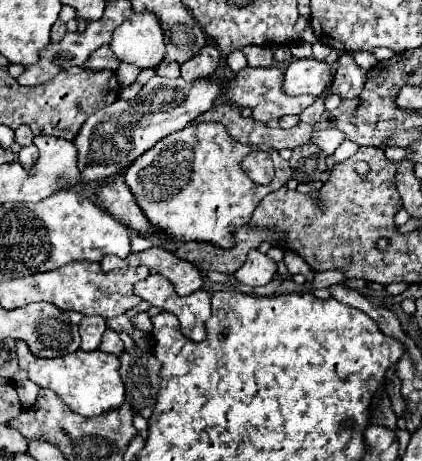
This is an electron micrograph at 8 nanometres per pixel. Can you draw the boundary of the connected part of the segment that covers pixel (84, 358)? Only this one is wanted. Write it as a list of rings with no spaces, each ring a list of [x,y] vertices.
[[[16,341],[18,365],[28,373],[28,379],[38,387],[52,389],[74,413],[82,417],[96,417],[110,409],[118,409],[124,403],[124,383],[118,375],[120,361],[116,355],[108,355],[102,351],[74,351],[66,357],[56,359],[40,359],[34,357],[24,341]]]

